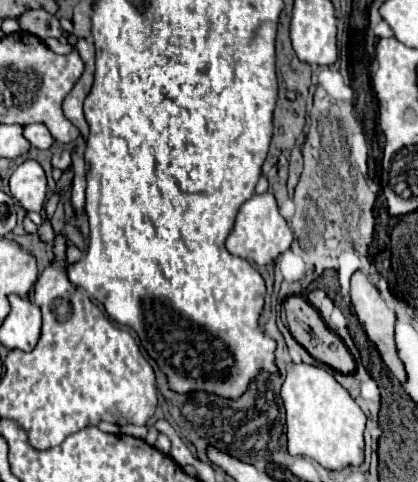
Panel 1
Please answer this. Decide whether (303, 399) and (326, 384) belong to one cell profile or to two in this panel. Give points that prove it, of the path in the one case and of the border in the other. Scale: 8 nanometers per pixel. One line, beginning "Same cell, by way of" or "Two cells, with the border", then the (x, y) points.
Same cell, by way of (318, 399)

